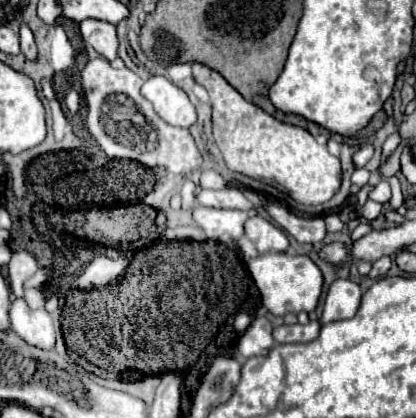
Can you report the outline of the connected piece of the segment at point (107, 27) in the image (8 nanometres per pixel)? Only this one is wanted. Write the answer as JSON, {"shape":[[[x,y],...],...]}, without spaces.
{"shape":[[[85,19],[81,21],[81,37],[105,59],[113,61],[117,57],[119,39],[117,39],[115,25],[99,19]]]}

